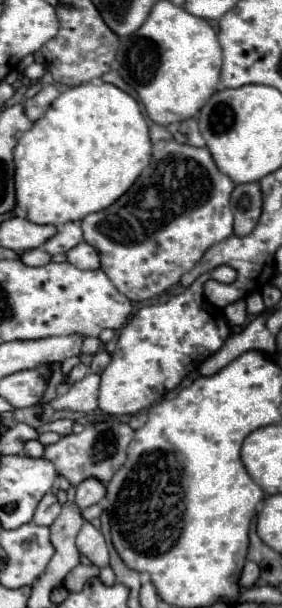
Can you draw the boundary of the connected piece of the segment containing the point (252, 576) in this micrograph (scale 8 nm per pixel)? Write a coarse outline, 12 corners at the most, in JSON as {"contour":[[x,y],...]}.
{"contour":[[248,561],[240,585],[254,587],[260,577],[260,569],[254,561]]}

